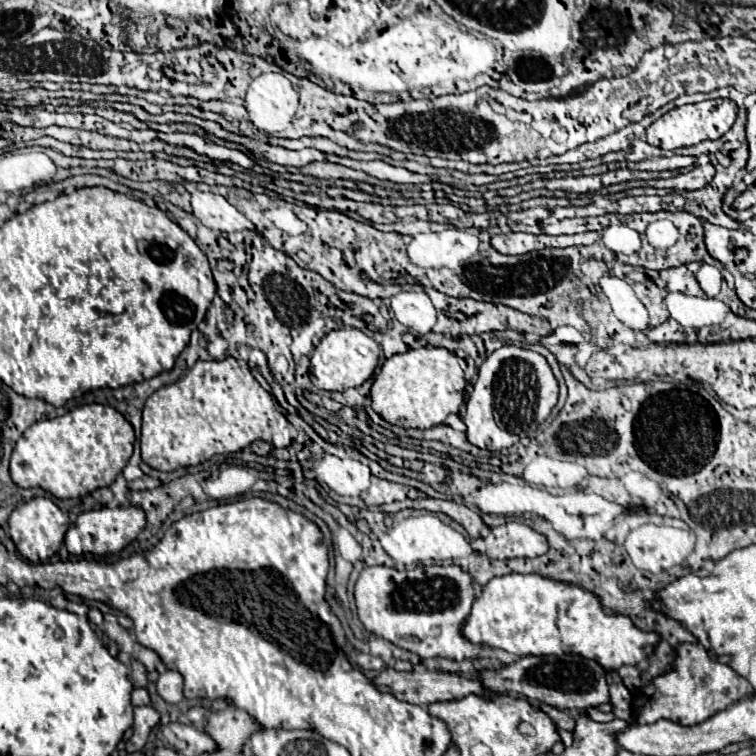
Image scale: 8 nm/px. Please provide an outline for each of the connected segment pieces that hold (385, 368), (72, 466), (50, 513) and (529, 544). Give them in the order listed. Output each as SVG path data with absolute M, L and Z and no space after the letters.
M438 347L408 349L382 365L370 389L372 409L392 425L430 429L444 423L450 413L458 413L464 403L464 385L464 371L452 351Z
M90 403L82 405L62 417L56 419L46 419L30 425L20 441L16 443L10 459L10 473L12 479L18 487L42 487L44 491L56 495L58 499L74 499L74 497L84 497L100 487L108 487L116 475L124 469L128 459L132 457L134 449L134 429L132 425L124 419L120 411L114 411L110 405L100 405L100 403Z
M34 497L34 499L26 501L26 503L20 503L10 513L8 533L10 533L10 539L14 541L14 545L16 545L16 549L18 549L18 553L22 557L26 557L32 563L42 563L42 561L50 559L54 553L58 553L68 525L70 525L68 515L64 515L52 499Z
M508 521L494 527L484 541L486 555L492 559L538 557L548 551L546 537L522 521Z

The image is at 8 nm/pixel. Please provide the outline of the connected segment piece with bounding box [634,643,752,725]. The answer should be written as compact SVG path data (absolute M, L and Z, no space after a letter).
M682 643L676 649L674 671L654 679L642 691L642 695L634 699L634 717L640 725L656 723L660 719L668 719L682 725L698 725L748 695L752 695L750 683L732 667L710 659L710 655L706 655L706 649L698 643Z

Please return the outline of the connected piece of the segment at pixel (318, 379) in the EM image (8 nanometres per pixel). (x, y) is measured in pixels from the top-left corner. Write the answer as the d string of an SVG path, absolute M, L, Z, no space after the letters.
M344 327L330 331L310 356L310 381L318 389L326 391L346 391L350 387L360 387L366 379L372 377L380 357L380 345L354 327Z

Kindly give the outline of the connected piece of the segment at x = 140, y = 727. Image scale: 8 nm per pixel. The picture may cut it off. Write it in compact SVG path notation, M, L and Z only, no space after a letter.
M144 705L144 707L136 707L134 709L134 735L128 743L128 751L142 751L150 731L160 723L160 713L152 707L152 705Z

